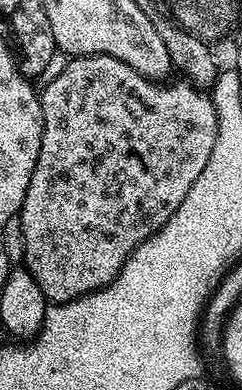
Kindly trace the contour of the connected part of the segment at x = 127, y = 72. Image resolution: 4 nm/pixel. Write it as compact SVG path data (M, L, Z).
M81 54L67 60L67 63L54 71L55 78L46 79L47 87L41 90L39 103L43 109L43 135L41 136L41 152L37 156L37 164L33 168L33 176L29 180L29 188L25 192L23 207L17 215L17 226L23 233L22 265L41 284L41 292L45 292L48 303L71 302L94 290L107 286L121 272L128 256L146 239L152 238L181 208L181 200L189 196L189 188L193 188L193 180L201 176L205 164L209 164L209 155L213 152L213 144L217 142L217 112L211 103L210 93L204 92L190 81L171 82L172 80L152 80L143 78L129 64L104 54Z

